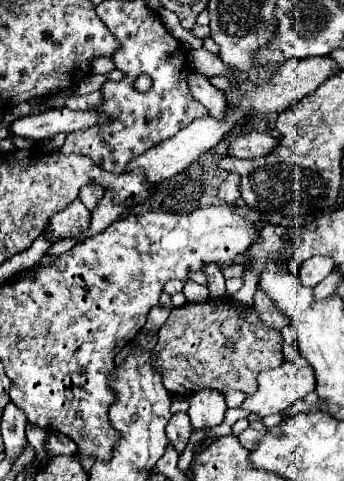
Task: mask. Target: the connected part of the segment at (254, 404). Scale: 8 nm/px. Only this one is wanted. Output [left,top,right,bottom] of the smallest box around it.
[242,347,316,417]

